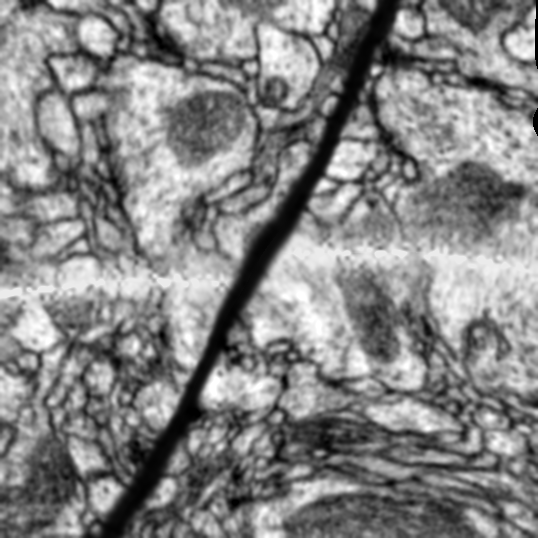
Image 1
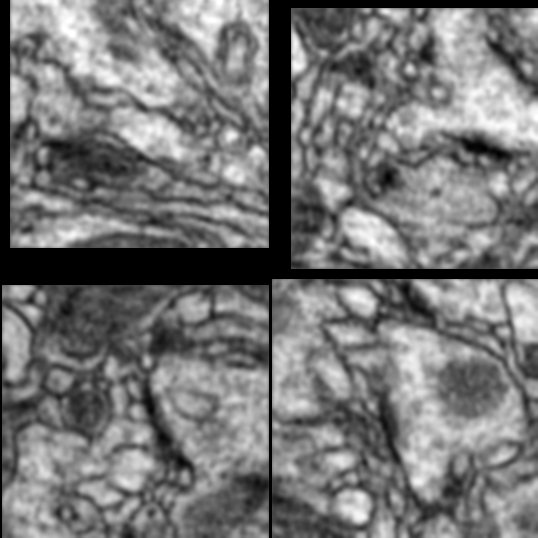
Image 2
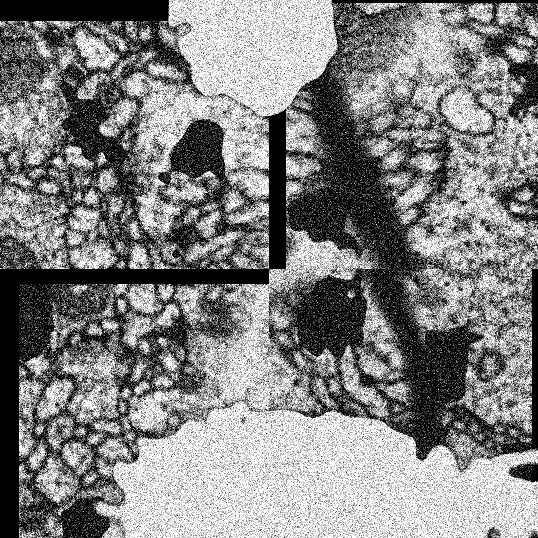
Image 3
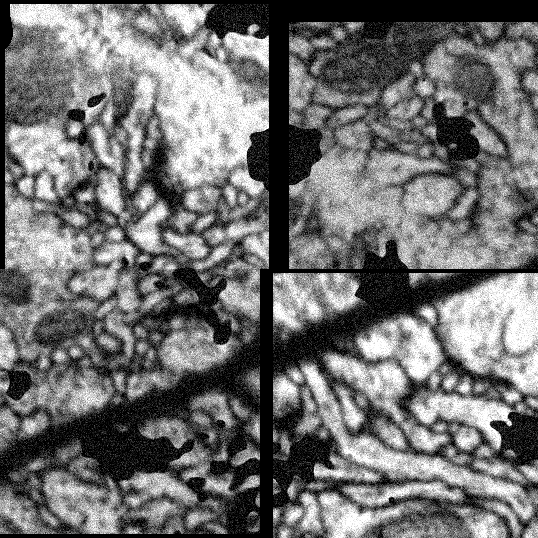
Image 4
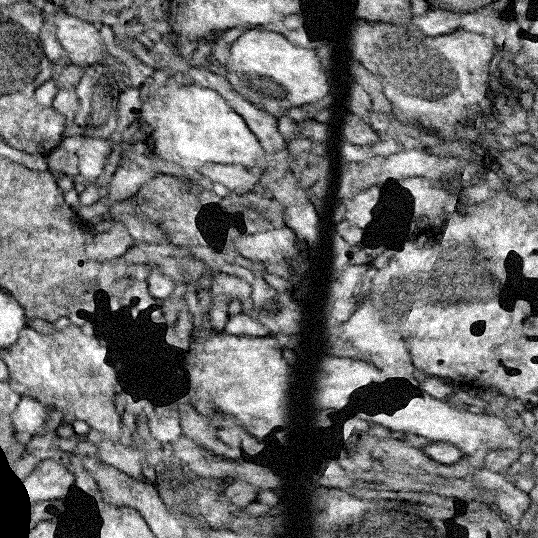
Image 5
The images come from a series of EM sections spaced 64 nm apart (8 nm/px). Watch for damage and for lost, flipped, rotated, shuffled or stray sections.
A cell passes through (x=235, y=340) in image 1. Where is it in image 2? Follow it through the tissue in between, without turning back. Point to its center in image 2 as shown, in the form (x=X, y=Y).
(x=524, y=65)

